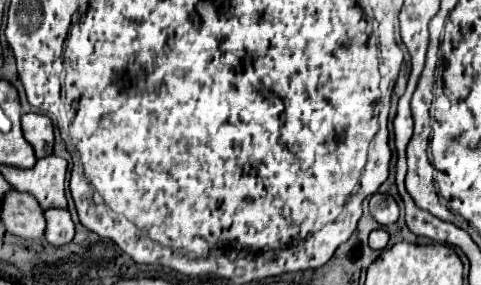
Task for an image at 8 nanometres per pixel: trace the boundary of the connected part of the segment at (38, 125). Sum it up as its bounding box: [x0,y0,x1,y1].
[22,114,54,158]

